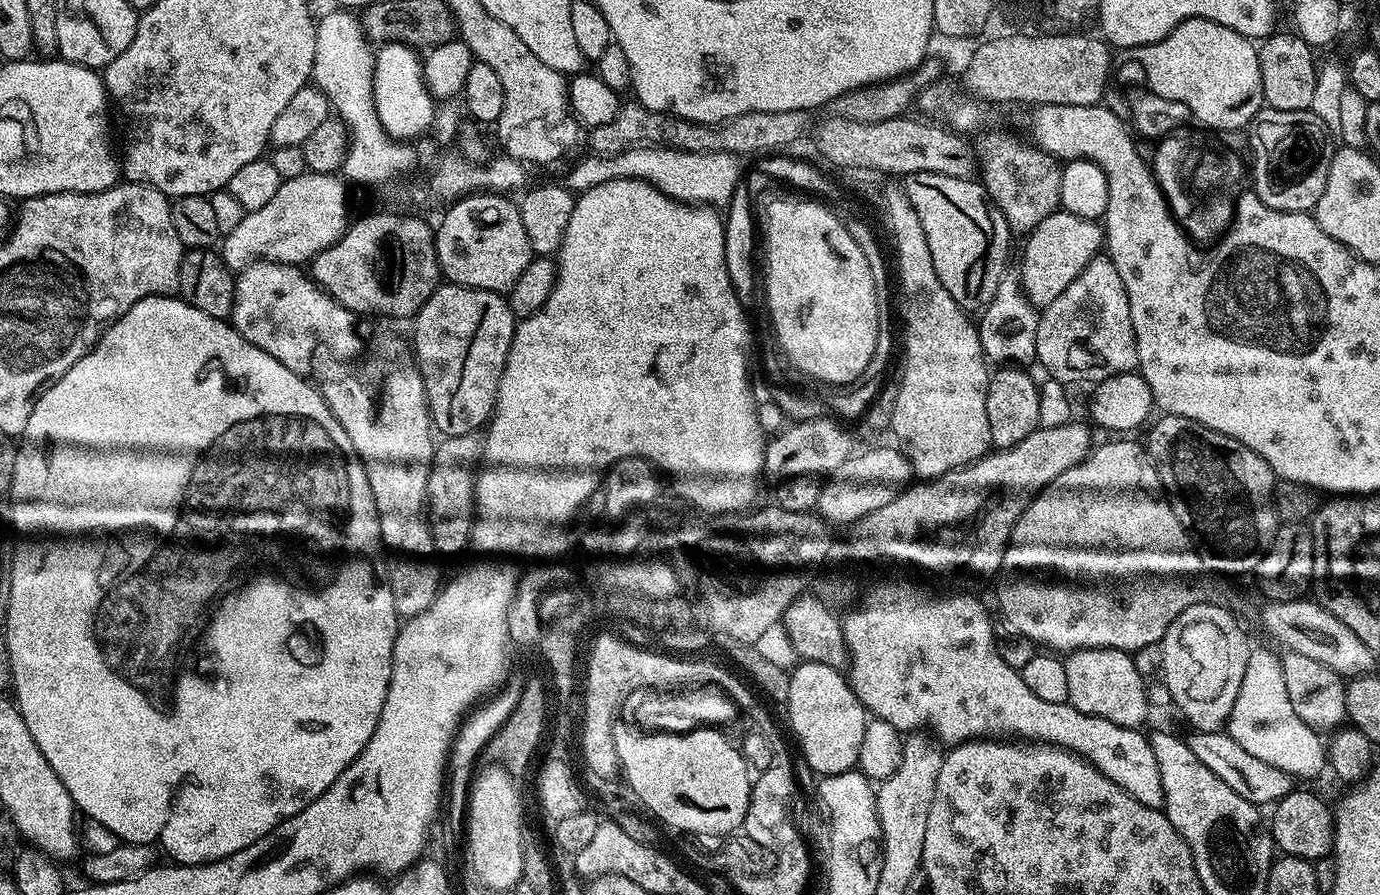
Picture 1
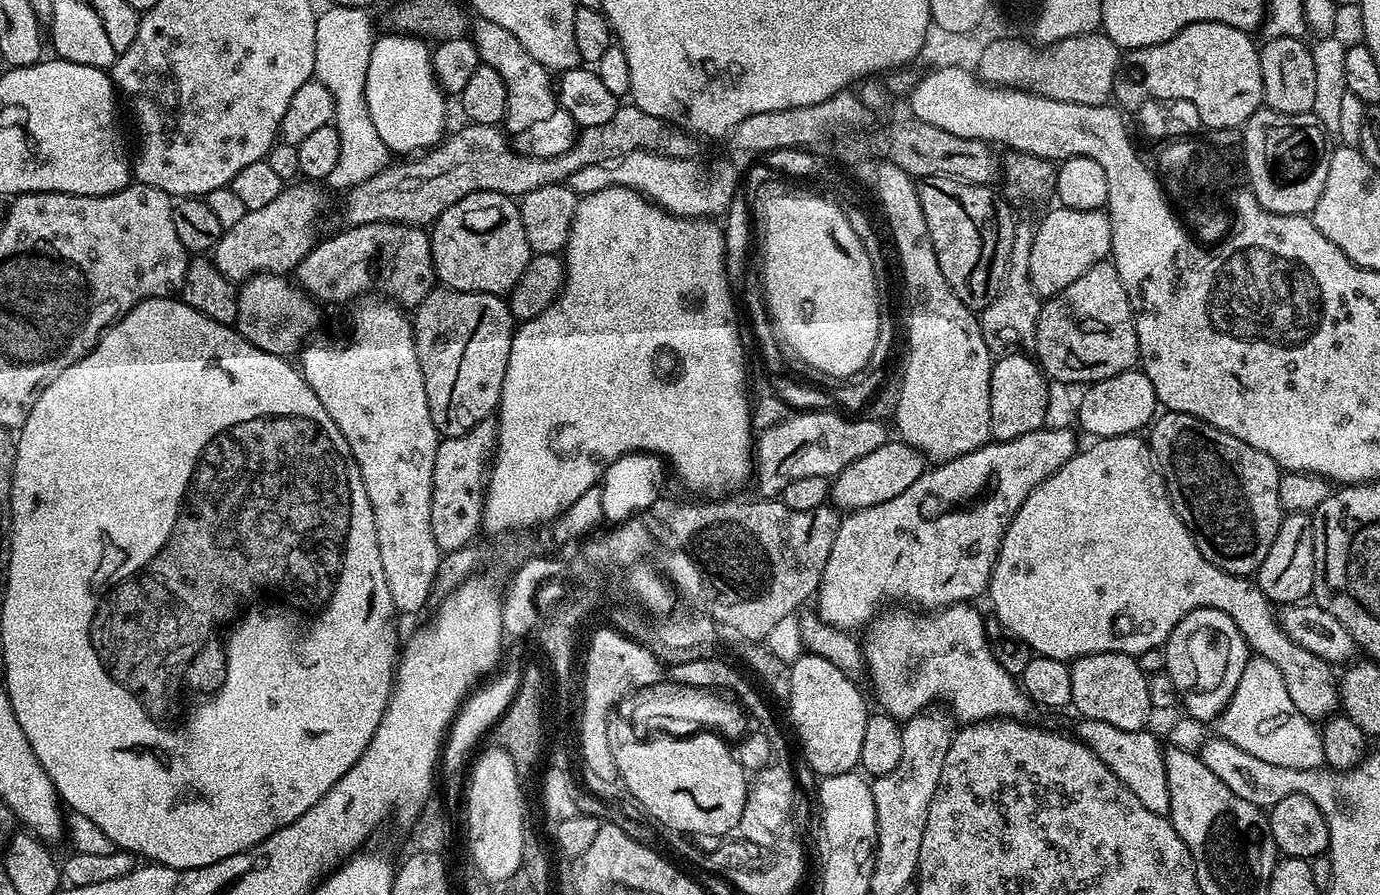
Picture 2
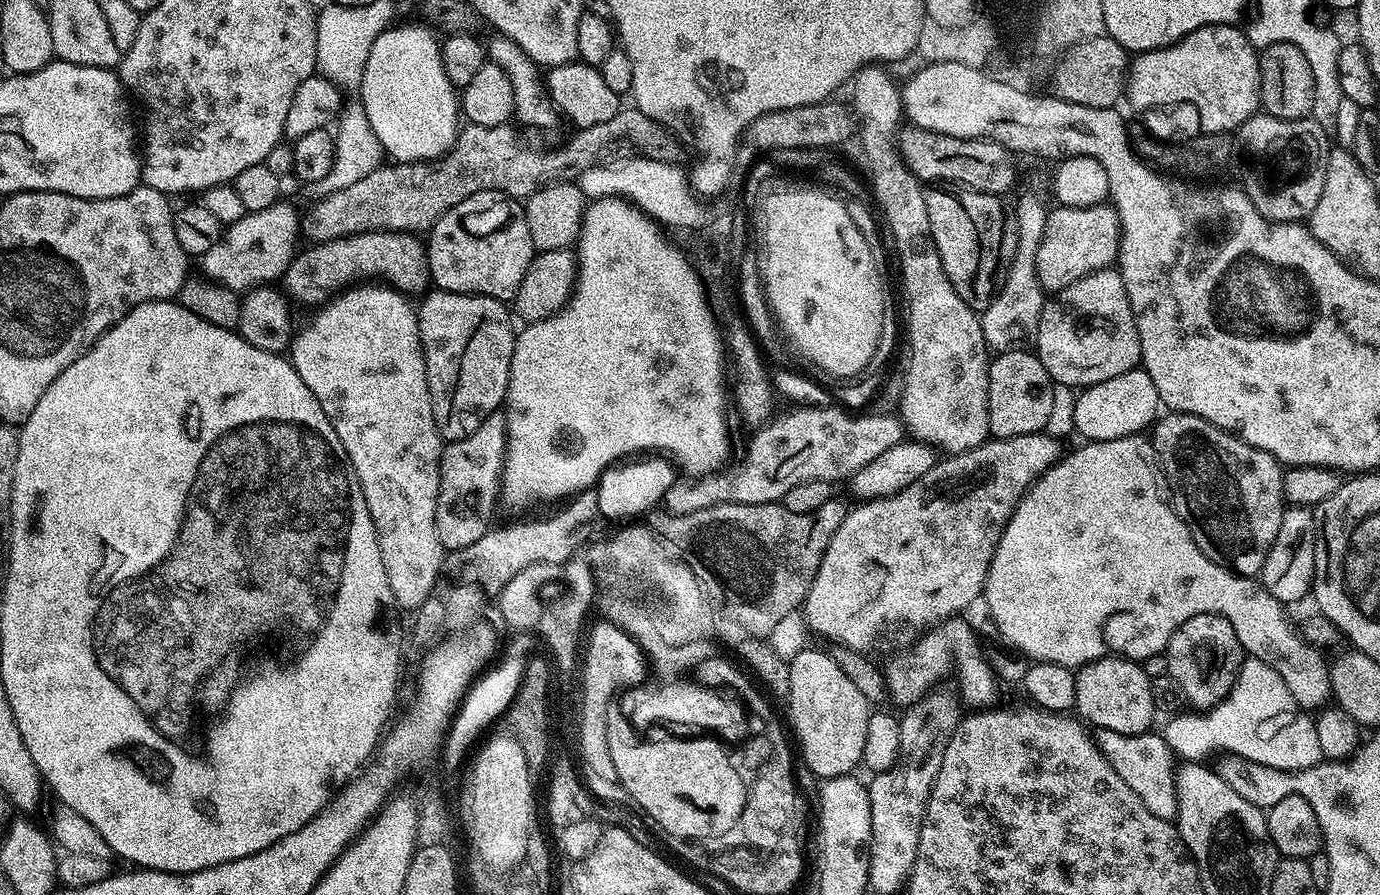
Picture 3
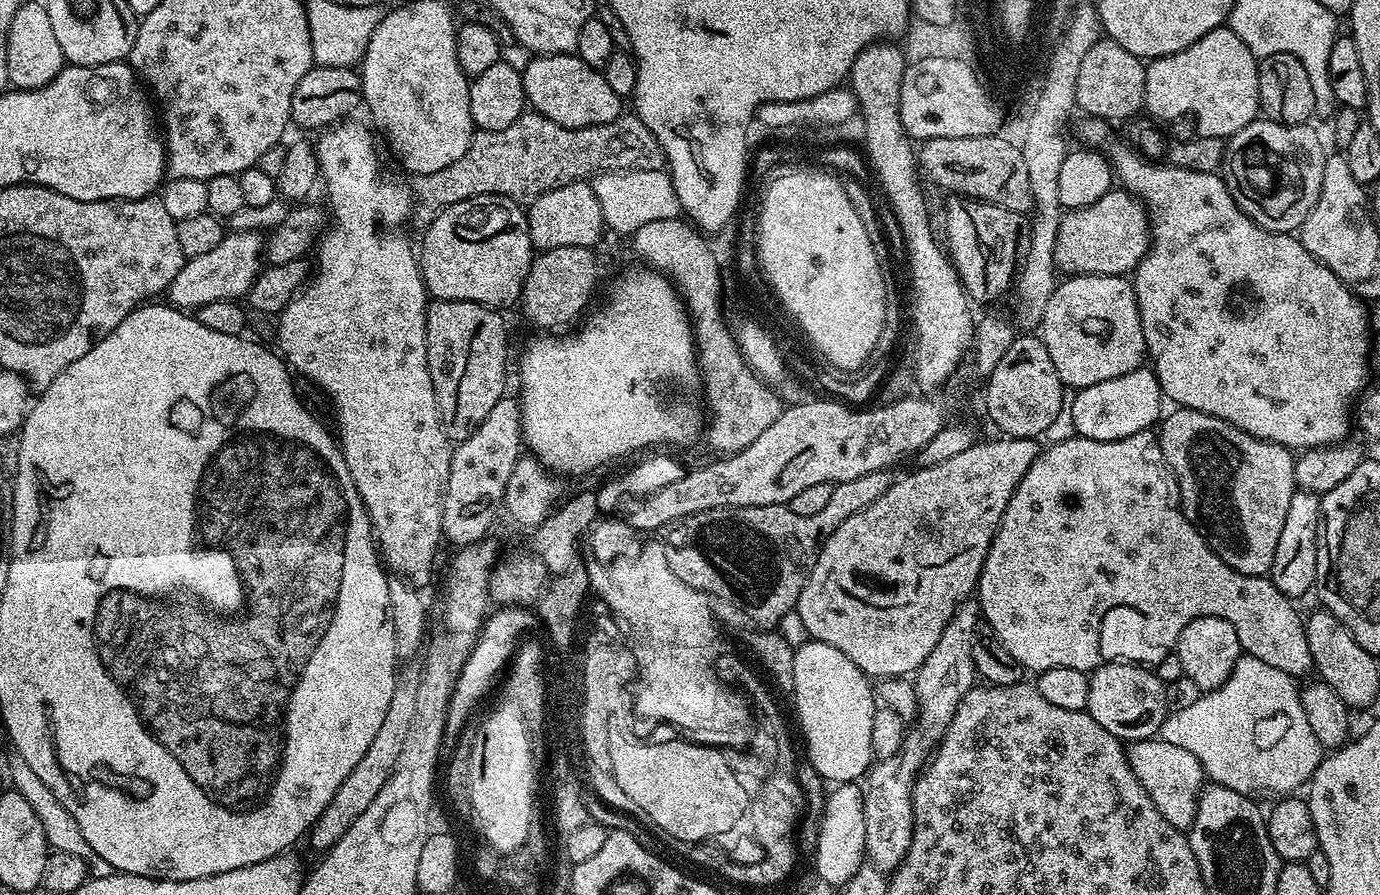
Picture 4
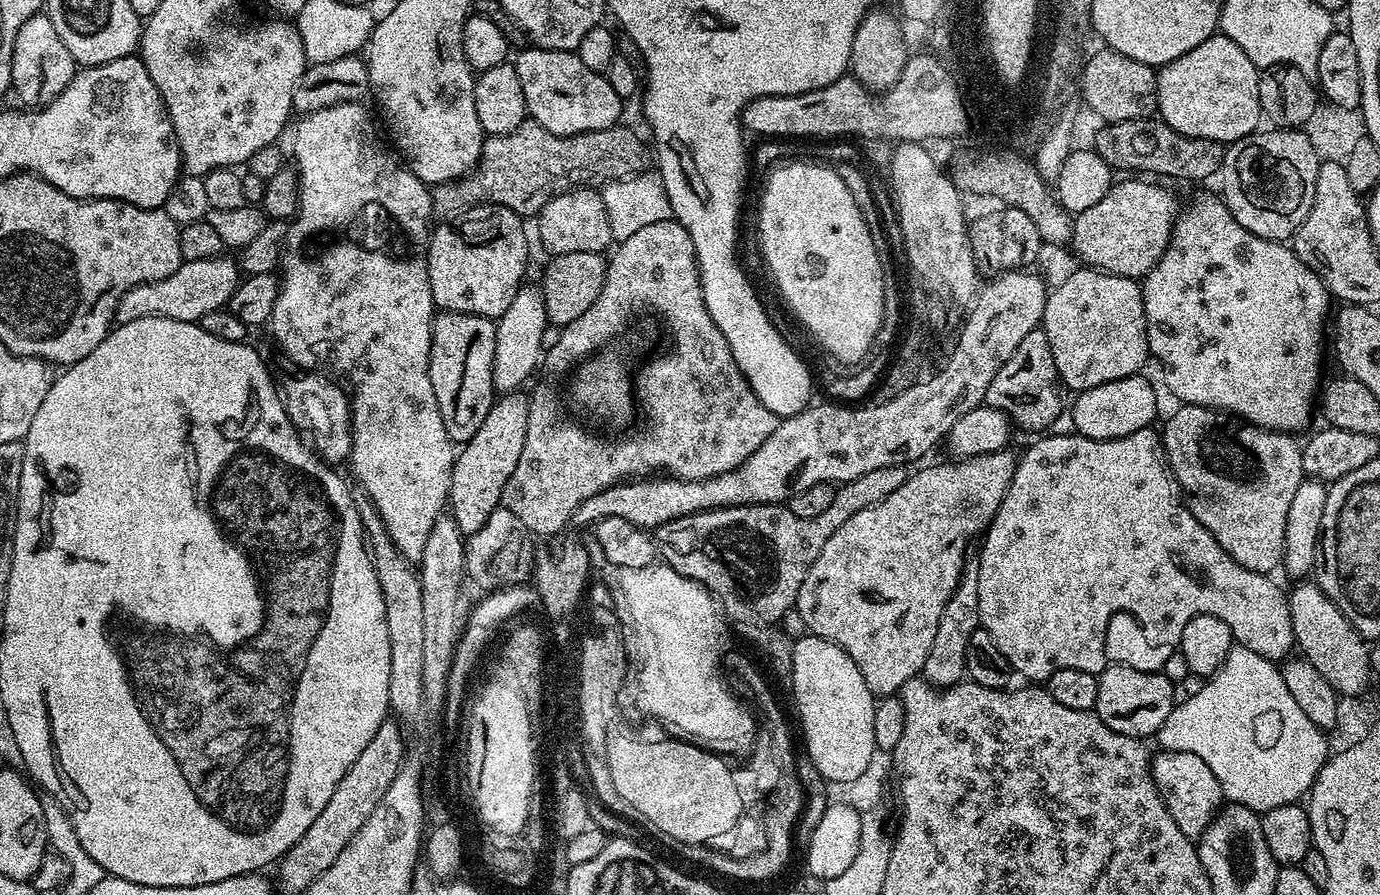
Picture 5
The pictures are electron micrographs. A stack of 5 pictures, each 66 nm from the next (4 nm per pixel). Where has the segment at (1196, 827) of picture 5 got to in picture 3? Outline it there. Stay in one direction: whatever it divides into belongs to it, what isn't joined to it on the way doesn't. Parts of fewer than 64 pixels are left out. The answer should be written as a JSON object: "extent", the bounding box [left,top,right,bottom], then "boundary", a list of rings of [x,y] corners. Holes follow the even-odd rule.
{"extent":[1098,730,1178,821],"boundary":[[[1103,730],[1099,733],[1098,743],[1104,756],[1112,763],[1118,776],[1138,798],[1142,798],[1142,806],[1154,814],[1154,818],[1175,821],[1178,808],[1176,793],[1176,773],[1178,760],[1172,747],[1164,741],[1163,735],[1149,730],[1142,734],[1114,734],[1114,730]]]}

